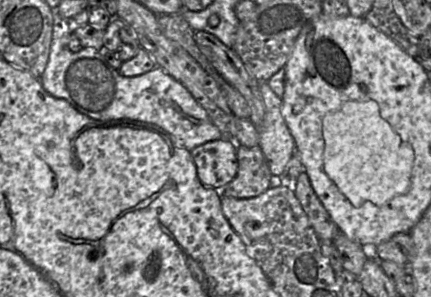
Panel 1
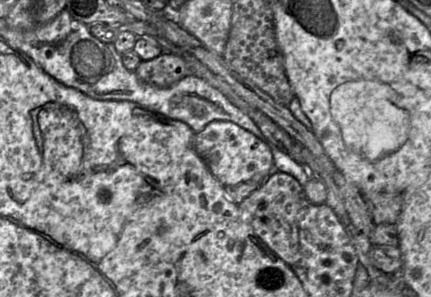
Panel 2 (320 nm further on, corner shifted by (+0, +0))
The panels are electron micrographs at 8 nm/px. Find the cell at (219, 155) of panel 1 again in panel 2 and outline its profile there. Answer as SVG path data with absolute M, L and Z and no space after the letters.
M213 121L201 131L194 132L194 148L212 174L223 184L231 185L245 181L264 182L274 172L273 153L268 141L229 121Z

